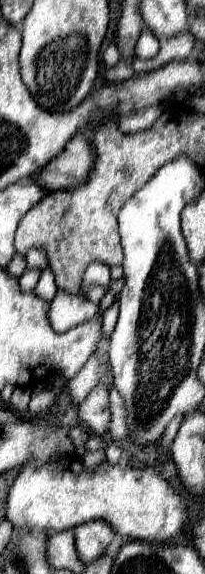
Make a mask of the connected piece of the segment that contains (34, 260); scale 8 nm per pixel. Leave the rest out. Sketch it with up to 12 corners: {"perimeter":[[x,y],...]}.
{"perimeter":[[44,251],[26,255],[26,269],[46,269]]}

